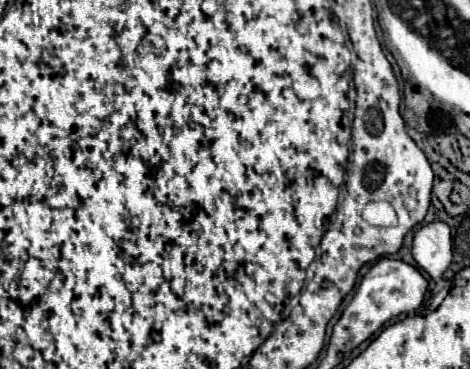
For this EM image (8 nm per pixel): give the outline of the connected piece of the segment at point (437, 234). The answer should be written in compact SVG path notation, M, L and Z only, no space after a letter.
M429 222L421 226L413 236L413 258L421 270L425 270L435 281L432 294L451 285L451 281L441 278L449 268L453 258L451 230L445 222Z

